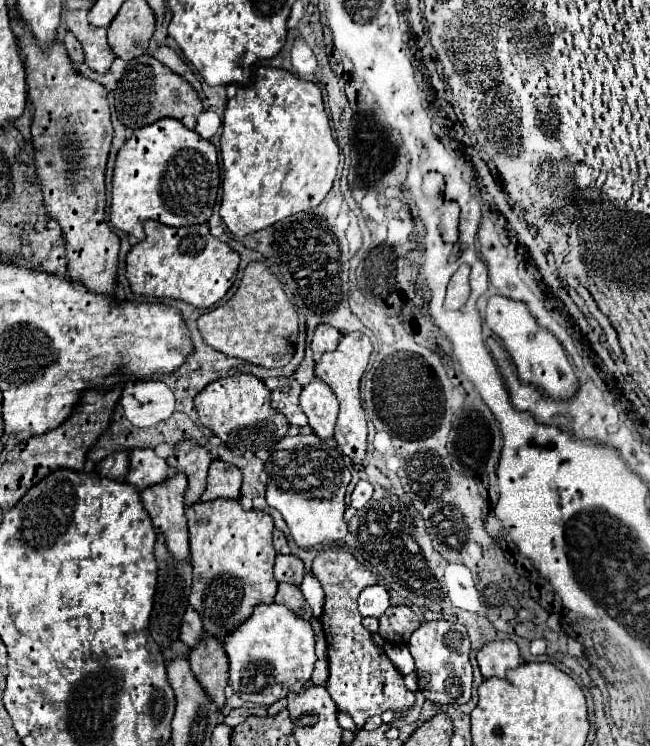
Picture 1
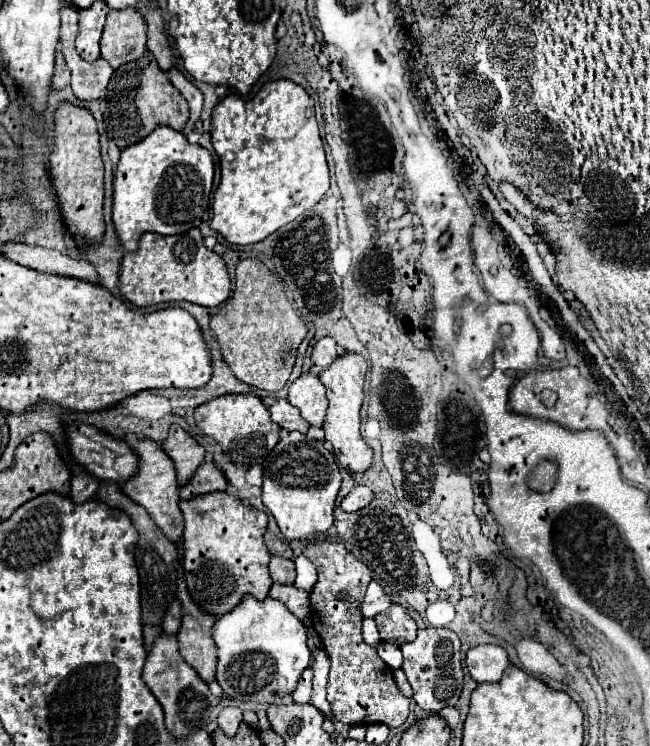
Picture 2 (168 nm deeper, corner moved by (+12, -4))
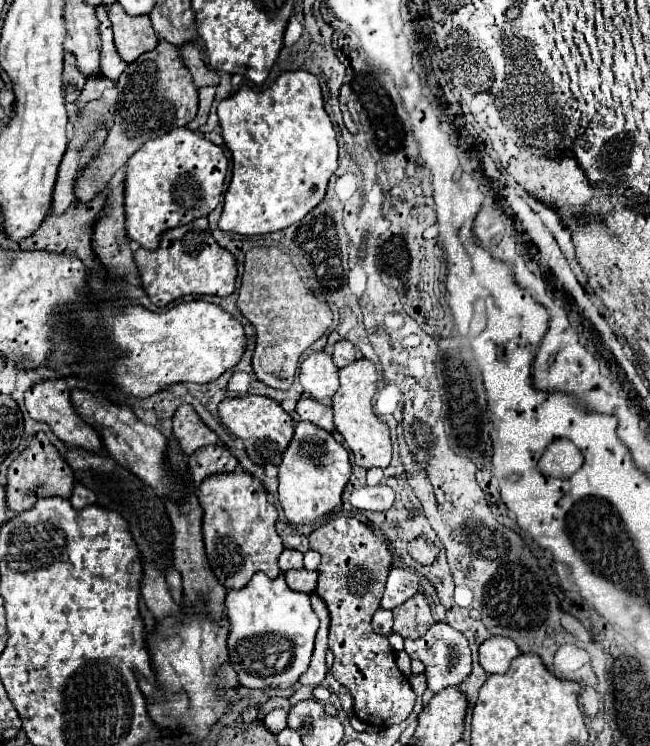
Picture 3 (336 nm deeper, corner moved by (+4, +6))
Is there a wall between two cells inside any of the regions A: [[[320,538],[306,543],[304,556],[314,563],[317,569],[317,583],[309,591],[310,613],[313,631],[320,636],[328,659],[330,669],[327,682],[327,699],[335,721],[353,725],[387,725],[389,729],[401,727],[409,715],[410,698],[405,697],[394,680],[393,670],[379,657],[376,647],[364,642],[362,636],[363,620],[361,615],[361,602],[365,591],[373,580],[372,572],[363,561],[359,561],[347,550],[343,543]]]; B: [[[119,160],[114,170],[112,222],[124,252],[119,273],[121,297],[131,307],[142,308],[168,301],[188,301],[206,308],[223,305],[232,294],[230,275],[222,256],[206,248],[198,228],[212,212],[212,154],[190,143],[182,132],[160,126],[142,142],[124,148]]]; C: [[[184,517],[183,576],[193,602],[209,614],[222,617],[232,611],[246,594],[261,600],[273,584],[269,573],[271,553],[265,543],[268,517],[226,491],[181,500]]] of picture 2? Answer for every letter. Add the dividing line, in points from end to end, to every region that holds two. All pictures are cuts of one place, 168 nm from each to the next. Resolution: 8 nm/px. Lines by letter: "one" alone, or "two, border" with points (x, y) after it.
A: one
B: two, border (197, 228), (170, 235), (145, 232), (138, 241), (138, 247), (134, 251), (124, 253)
C: one

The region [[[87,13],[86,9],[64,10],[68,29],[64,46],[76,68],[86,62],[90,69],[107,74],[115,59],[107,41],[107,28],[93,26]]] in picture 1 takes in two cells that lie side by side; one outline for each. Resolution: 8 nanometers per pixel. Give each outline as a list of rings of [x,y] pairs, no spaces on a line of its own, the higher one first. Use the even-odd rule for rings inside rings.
[[[86,9],[64,10],[67,29],[80,41],[90,69],[107,74],[115,59],[107,41],[107,28],[93,26],[87,13]]]
[[[68,31],[66,35],[64,35],[64,46],[66,47],[66,52],[70,57],[70,60],[74,62],[74,65],[79,67],[82,63],[85,63],[84,50],[82,50],[82,45],[80,41],[76,39],[76,37]]]

